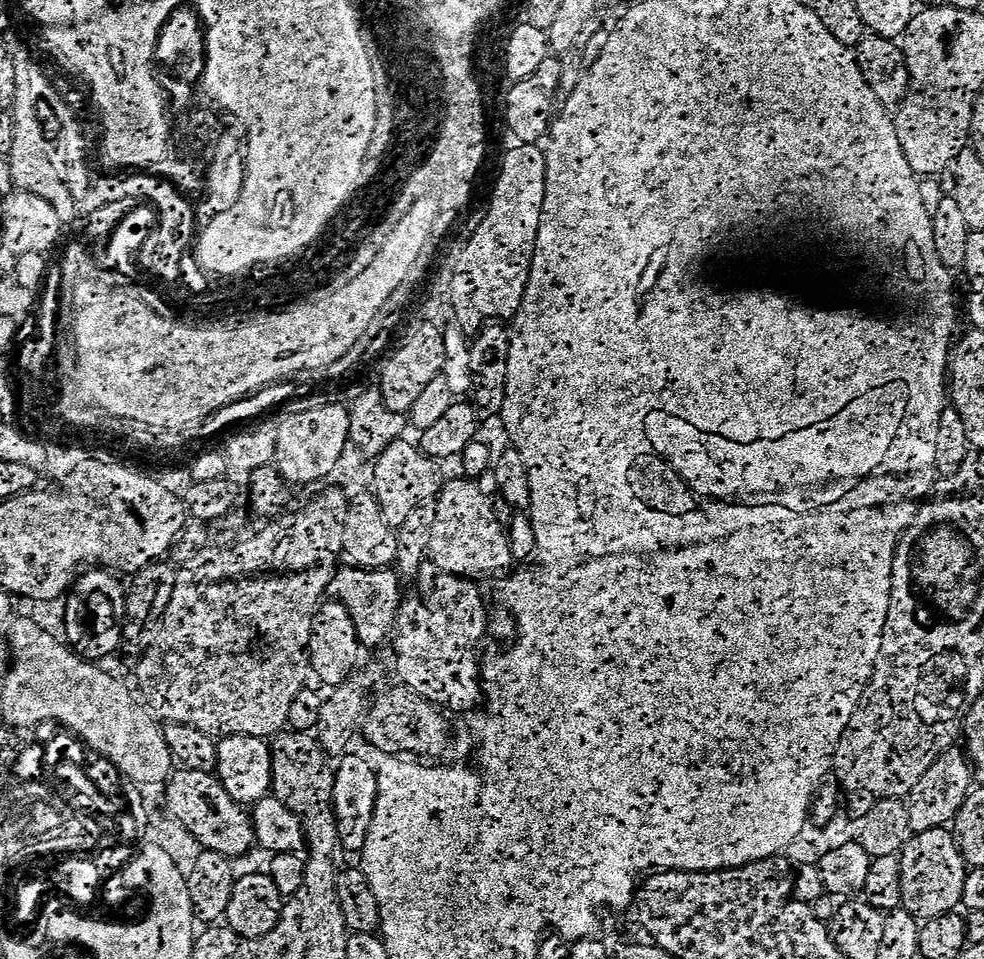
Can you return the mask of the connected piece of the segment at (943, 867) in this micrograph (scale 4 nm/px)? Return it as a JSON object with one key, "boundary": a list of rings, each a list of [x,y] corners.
{"boundary":[[[947,827],[913,835],[903,845],[898,857],[900,859],[898,896],[903,911],[910,913],[917,921],[923,922],[956,910],[953,904],[922,904],[922,896],[928,896],[928,884],[952,884],[952,886],[956,884],[956,888],[948,890],[952,898],[958,894],[958,890],[963,890],[958,886],[960,882],[965,882],[968,867],[956,845],[955,835]]]}

